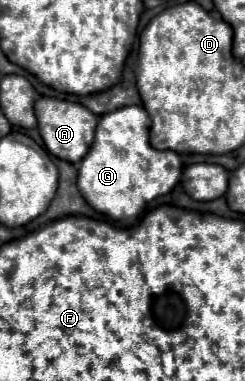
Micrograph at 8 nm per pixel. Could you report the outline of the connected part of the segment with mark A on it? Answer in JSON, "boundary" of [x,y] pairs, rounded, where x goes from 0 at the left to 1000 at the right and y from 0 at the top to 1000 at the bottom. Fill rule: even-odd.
{"boundary":[[[163,257],[139,273],[139,294],[155,304],[155,341],[180,367],[180,383],[212,409],[245,420],[278,420],[294,430],[327,425],[335,409],[351,409],[367,378],[384,373],[384,336],[400,325],[392,299],[376,299],[351,278],[318,268],[278,268],[245,257]]]}

